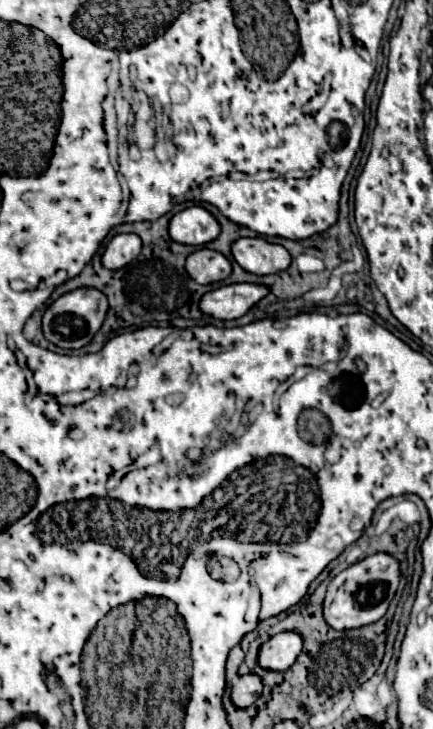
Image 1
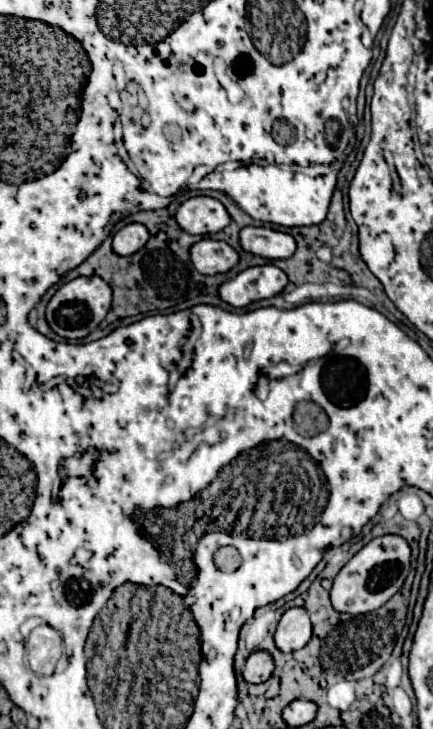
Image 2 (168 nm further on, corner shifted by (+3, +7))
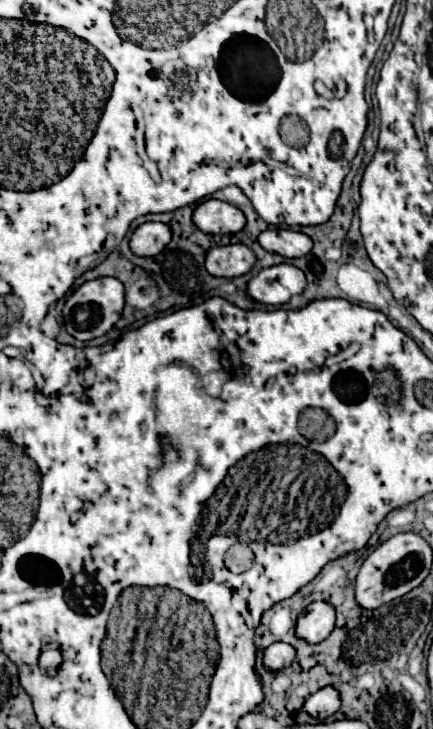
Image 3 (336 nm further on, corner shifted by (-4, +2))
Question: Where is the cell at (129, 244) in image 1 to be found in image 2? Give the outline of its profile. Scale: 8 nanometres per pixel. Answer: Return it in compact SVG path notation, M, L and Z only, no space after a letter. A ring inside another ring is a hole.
M127 224L113 238L113 250L119 256L131 256L141 250L149 240L149 230L143 224Z

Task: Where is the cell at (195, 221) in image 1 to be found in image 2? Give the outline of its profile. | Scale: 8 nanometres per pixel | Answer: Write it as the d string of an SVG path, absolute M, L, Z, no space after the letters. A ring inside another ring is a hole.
M195 196L185 200L175 218L177 224L189 234L213 234L229 224L225 206L211 196Z

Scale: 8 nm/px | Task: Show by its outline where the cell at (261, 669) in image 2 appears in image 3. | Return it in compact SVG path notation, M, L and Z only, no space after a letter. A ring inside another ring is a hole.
M272 643L266 651L264 651L264 667L270 673L278 673L282 669L286 669L294 659L294 649L288 643Z

